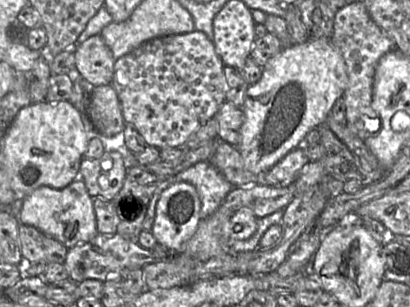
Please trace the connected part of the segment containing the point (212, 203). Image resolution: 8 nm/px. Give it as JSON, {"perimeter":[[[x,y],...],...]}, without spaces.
{"perimeter":[[[208,161],[198,162],[175,176],[164,179],[162,185],[177,182],[187,182],[196,188],[201,202],[201,219],[212,215],[234,188]]]}

